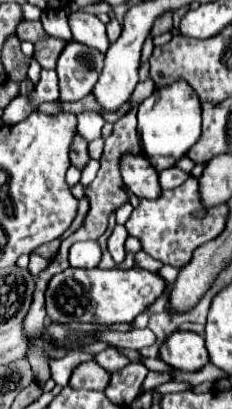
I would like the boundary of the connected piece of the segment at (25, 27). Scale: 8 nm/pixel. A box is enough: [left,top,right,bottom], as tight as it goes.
[17,21,45,43]

